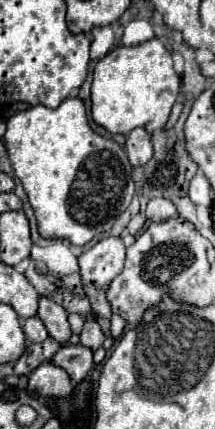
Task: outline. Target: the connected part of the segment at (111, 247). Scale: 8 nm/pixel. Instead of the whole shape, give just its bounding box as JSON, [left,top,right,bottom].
[80,238,126,318]

